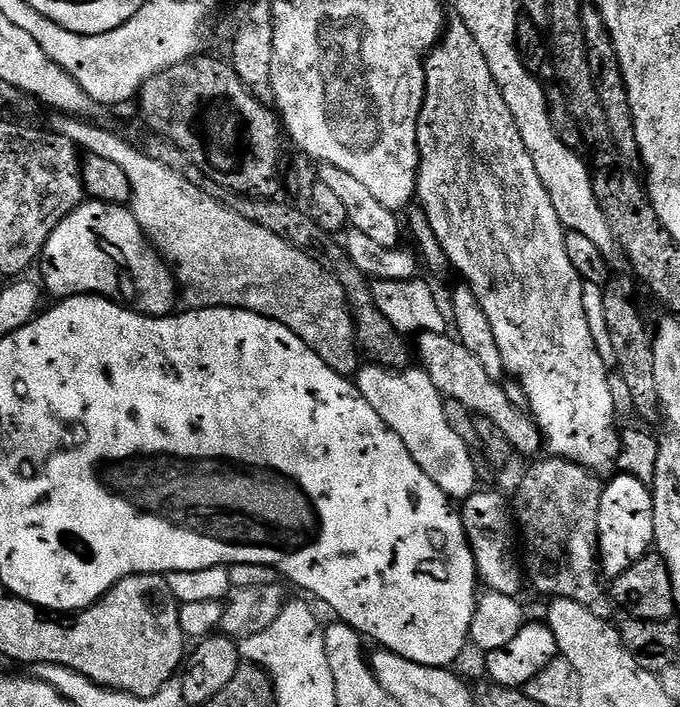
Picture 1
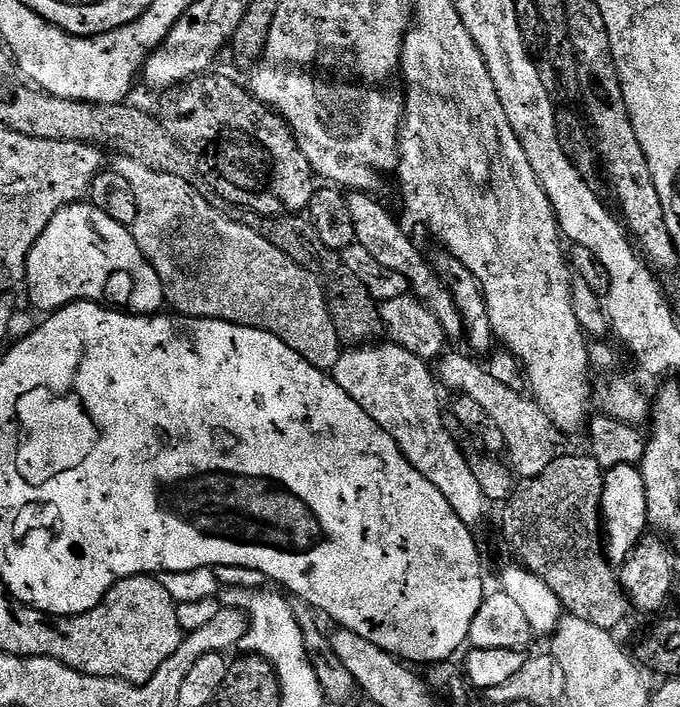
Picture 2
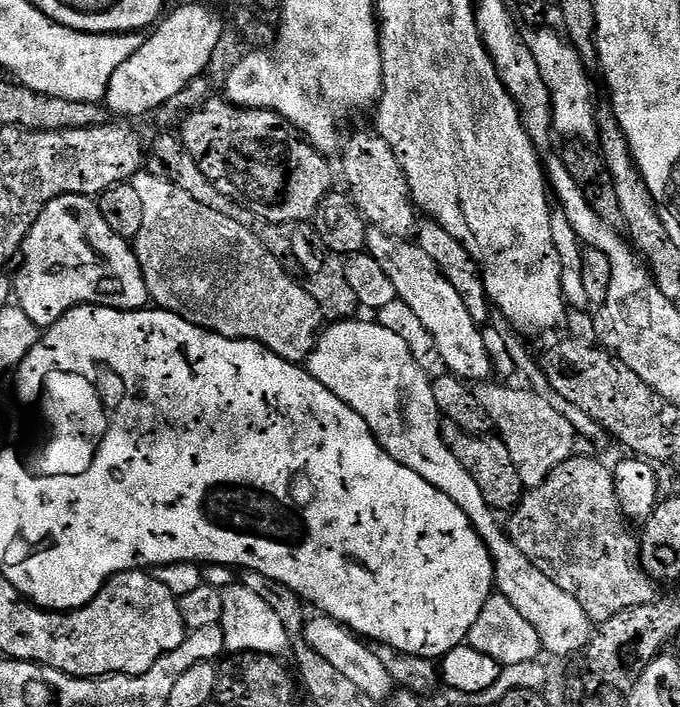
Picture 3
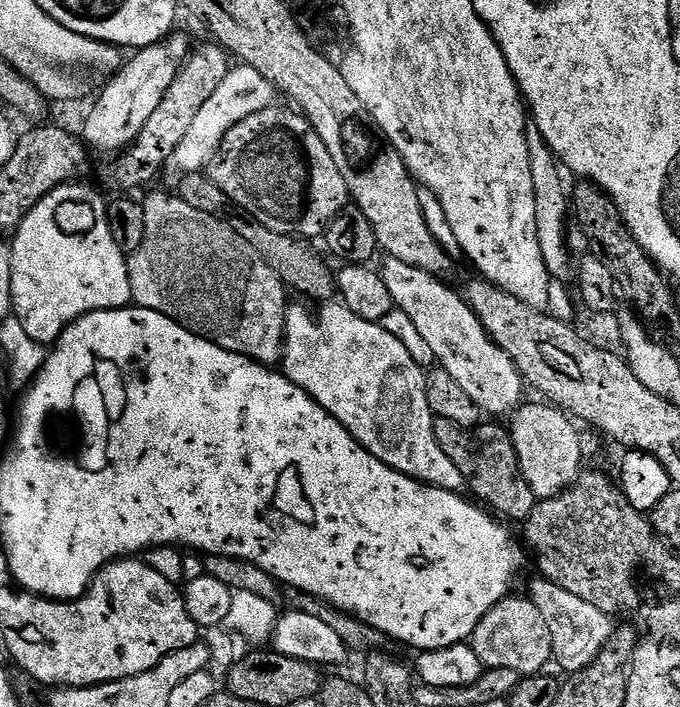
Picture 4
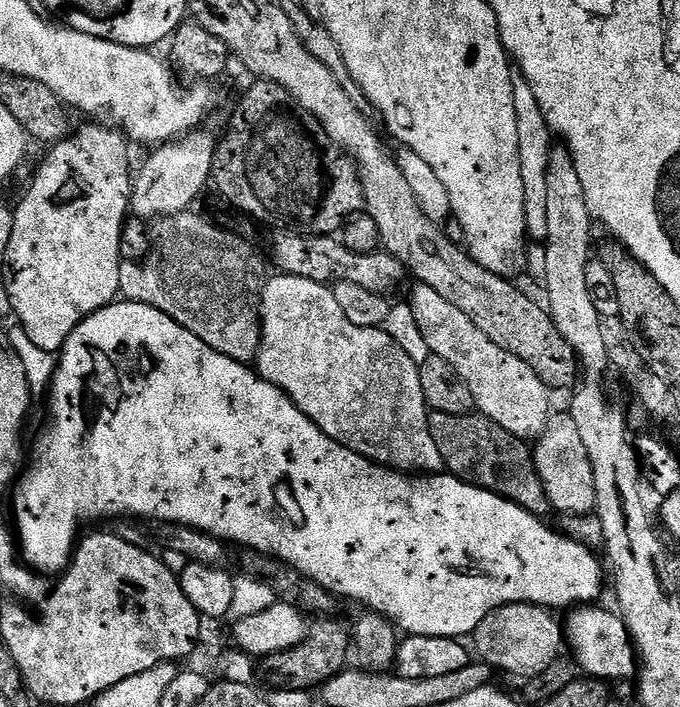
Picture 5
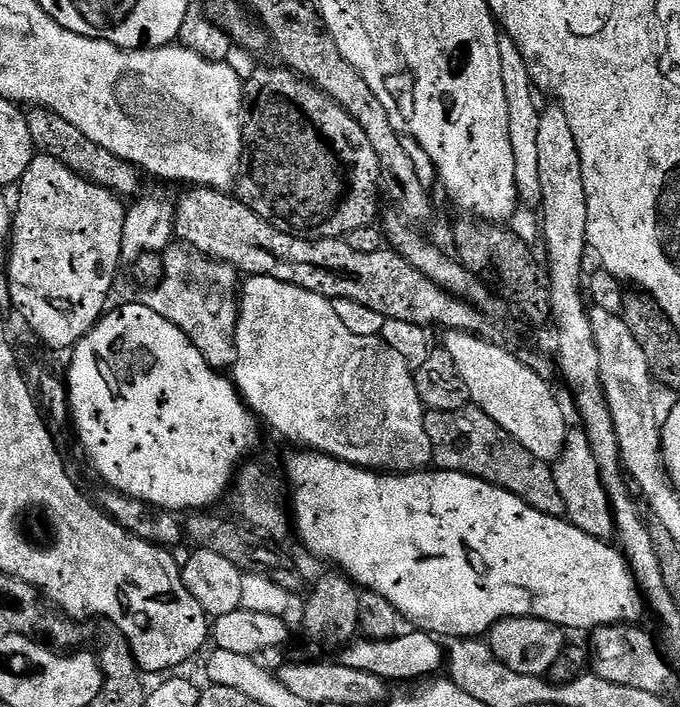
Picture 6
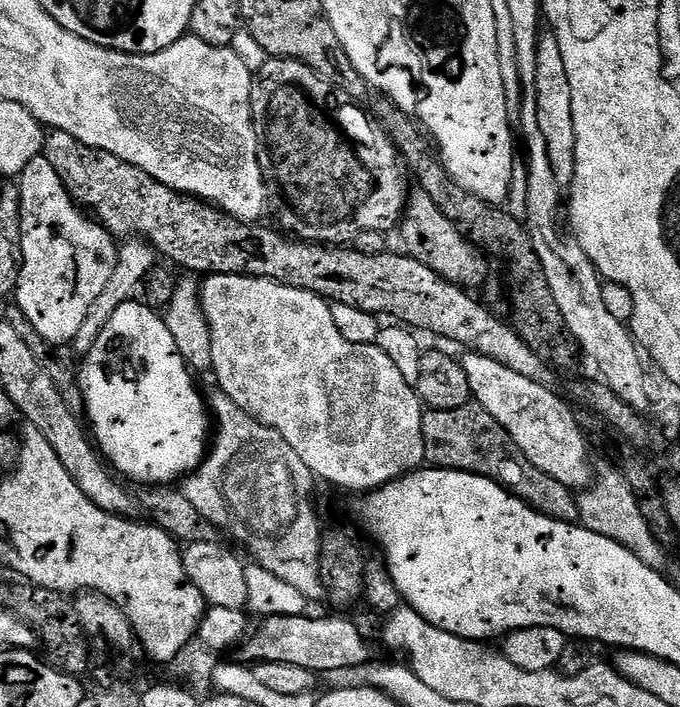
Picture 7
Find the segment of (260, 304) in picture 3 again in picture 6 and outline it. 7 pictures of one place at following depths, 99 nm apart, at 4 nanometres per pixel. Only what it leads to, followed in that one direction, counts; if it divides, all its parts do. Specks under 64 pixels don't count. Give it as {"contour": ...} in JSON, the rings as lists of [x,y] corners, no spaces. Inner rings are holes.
{"contour":[[[173,242],[164,249],[162,253],[164,257],[164,277],[158,285],[149,287],[145,296],[142,296],[142,303],[150,310],[154,310],[154,314],[162,314],[162,318],[166,318],[166,322],[174,322],[174,326],[178,326],[178,330],[182,330],[186,334],[186,338],[190,338],[190,342],[194,342],[194,346],[198,346],[198,350],[202,354],[202,358],[206,358],[206,362],[211,368],[217,370],[231,369],[232,364],[236,361],[236,318],[238,315],[238,285],[241,283],[241,273],[233,264],[227,264],[221,260],[209,260],[203,256],[201,252],[196,252],[193,248],[189,248],[187,244]]]}

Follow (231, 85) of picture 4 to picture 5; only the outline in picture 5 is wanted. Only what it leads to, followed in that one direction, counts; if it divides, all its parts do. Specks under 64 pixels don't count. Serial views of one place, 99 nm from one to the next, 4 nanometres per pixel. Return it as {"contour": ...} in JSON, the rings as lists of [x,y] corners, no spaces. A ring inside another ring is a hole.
{"contour":[[[185,134],[175,142],[161,144],[156,152],[134,176],[130,212],[135,219],[155,222],[166,216],[189,211],[200,191],[209,187],[212,178],[212,159],[216,156],[217,145],[208,136]]]}

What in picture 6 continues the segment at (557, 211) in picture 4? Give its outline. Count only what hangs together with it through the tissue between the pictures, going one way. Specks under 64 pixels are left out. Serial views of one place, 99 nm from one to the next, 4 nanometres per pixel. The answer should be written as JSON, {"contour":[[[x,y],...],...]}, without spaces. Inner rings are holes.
{"contour":[[[507,34],[499,38],[499,58],[502,60],[502,82],[505,87],[507,113],[510,123],[510,144],[515,162],[515,184],[521,203],[527,207],[539,207],[542,182],[539,181],[538,131],[541,109],[536,102],[536,88],[530,78],[520,47]]]}

